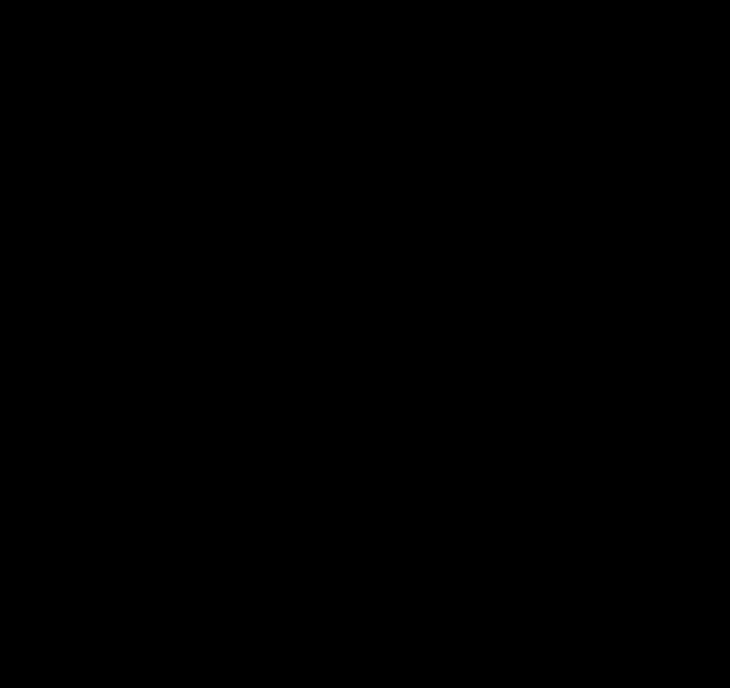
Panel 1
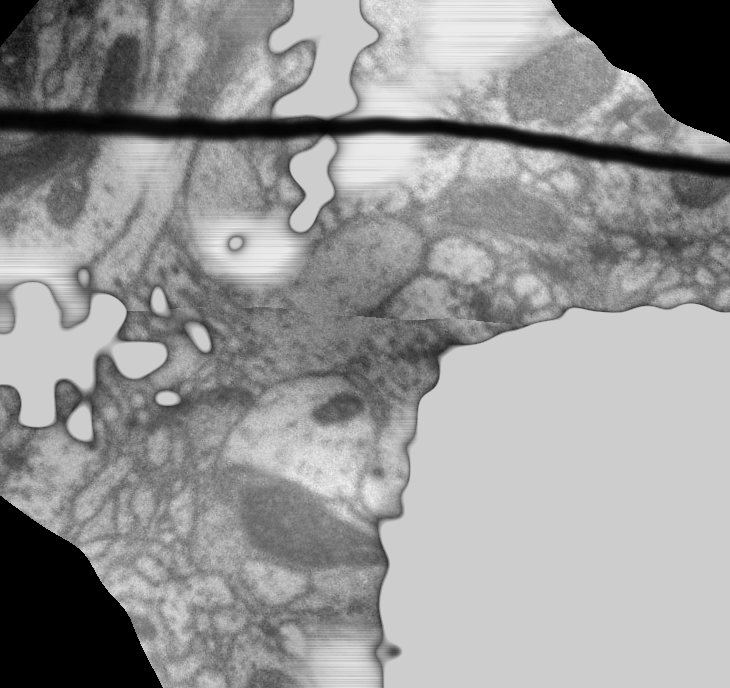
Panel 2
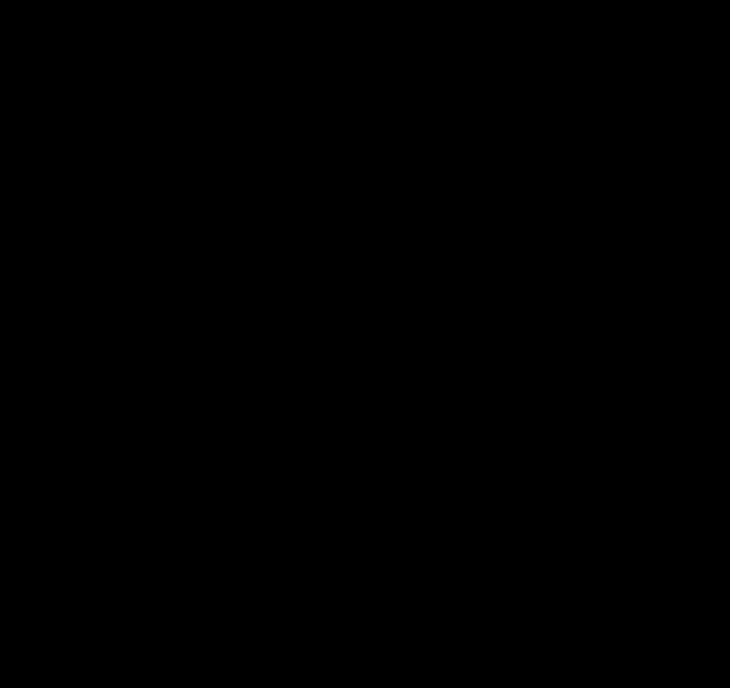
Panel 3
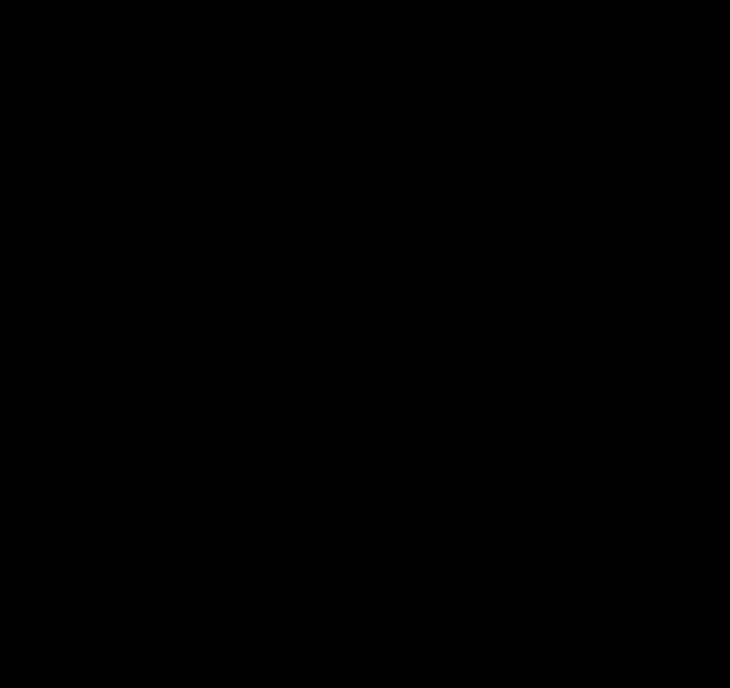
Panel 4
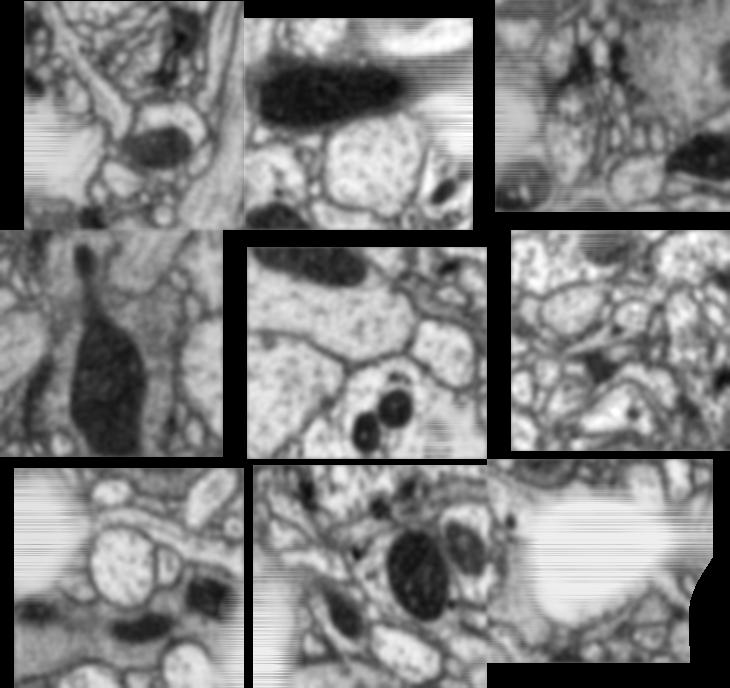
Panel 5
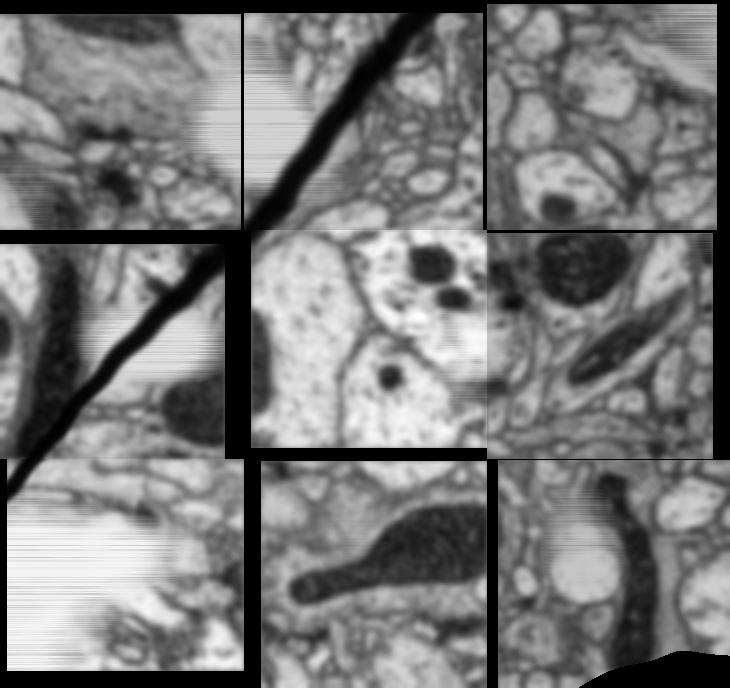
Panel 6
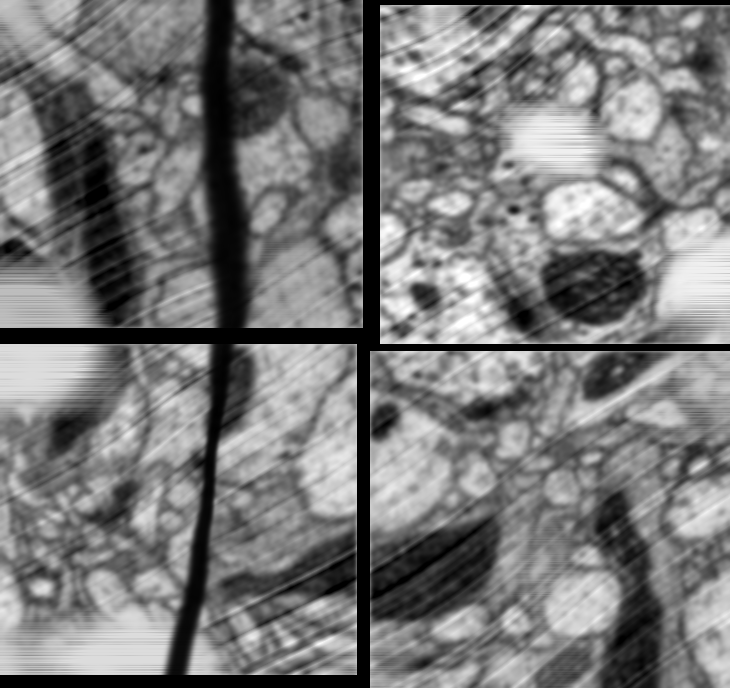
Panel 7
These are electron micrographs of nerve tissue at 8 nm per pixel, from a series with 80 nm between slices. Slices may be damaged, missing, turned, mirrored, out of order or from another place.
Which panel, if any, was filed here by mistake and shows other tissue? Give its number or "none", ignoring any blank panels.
none

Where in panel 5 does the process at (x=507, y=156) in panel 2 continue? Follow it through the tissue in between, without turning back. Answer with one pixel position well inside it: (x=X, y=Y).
(x=571, y=309)

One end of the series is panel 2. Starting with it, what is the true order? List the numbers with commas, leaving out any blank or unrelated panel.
2, 7, 6, 5

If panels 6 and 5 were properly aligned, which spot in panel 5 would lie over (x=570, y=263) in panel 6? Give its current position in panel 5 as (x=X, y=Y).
(x=418, y=562)

